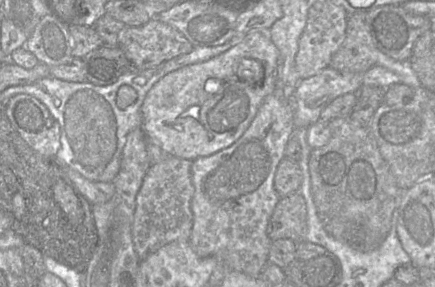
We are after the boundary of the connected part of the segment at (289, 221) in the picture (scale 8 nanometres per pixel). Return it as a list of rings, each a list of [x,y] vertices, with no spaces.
[[[298,192],[280,197],[270,217],[267,234],[273,240],[305,241],[307,233],[306,202]]]

